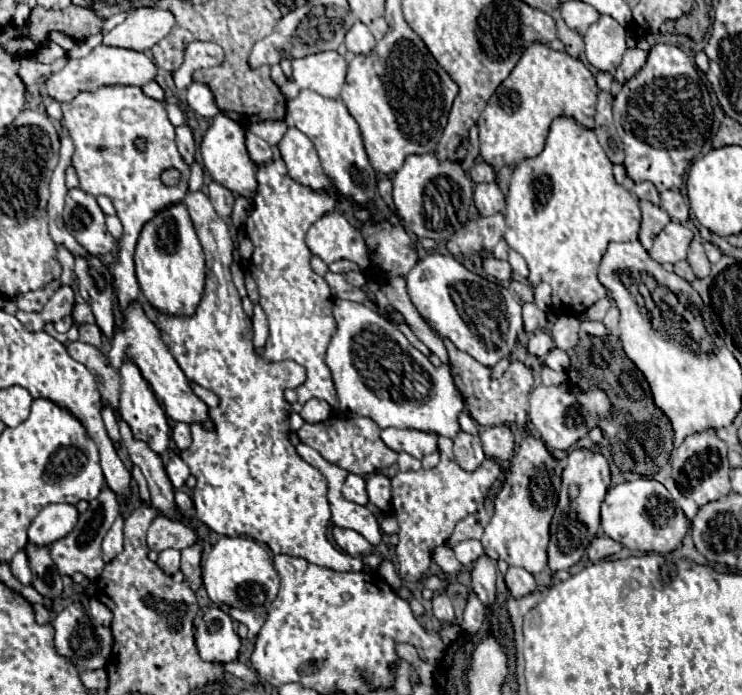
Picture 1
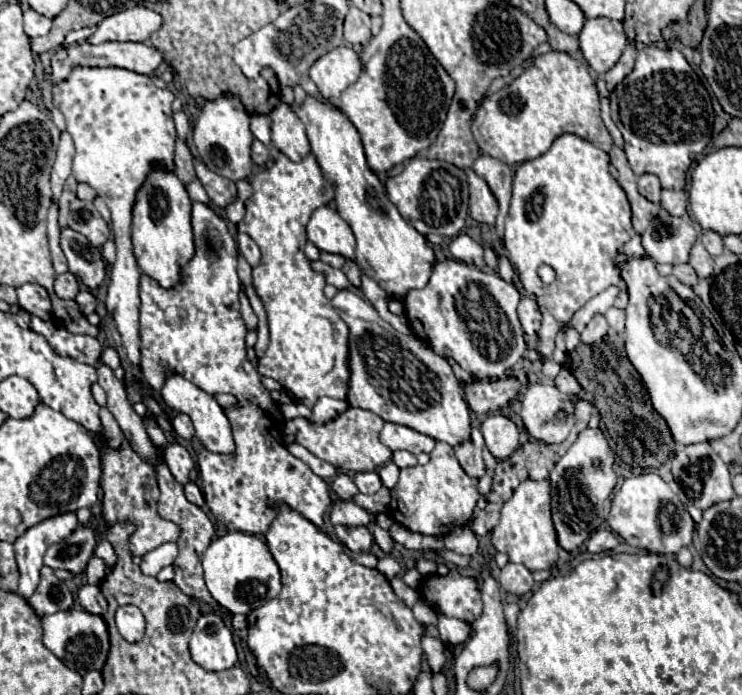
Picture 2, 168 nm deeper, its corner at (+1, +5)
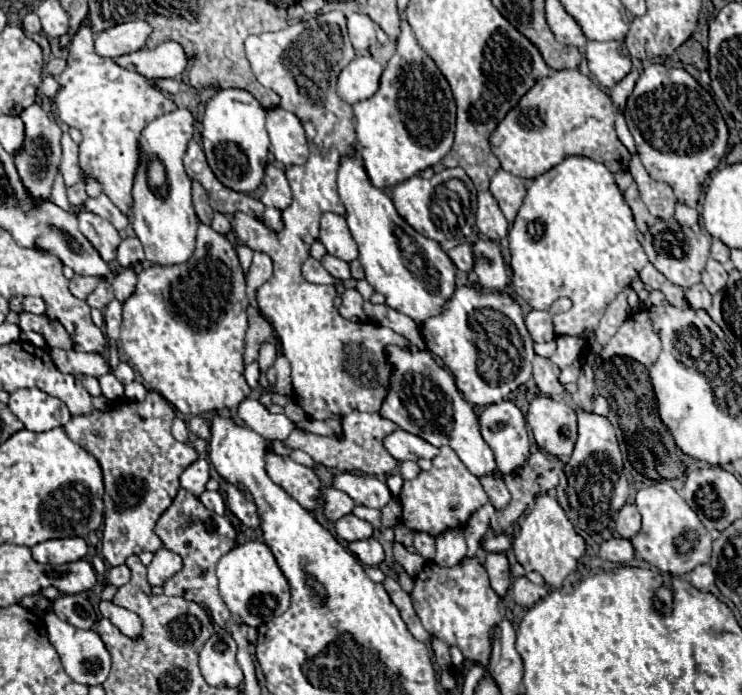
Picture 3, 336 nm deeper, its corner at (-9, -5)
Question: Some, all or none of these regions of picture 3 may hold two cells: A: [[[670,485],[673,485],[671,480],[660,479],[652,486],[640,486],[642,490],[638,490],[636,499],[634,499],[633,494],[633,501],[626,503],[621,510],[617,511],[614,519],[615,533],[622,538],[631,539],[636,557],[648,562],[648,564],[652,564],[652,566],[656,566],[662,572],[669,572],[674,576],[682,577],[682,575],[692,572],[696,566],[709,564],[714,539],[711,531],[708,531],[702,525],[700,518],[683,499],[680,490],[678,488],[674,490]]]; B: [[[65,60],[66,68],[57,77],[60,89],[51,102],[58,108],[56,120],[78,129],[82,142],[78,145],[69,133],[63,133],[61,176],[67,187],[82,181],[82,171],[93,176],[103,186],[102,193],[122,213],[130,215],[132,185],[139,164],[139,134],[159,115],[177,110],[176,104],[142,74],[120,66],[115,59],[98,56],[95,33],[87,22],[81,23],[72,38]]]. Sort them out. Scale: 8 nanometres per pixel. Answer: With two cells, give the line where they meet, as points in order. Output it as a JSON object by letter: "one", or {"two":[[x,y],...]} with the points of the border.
{"A":{"two":[[633,501],[635,508],[640,514],[640,528],[630,538]]},"B":{"two":[[79,145],[78,162],[79,167],[83,170]]}}

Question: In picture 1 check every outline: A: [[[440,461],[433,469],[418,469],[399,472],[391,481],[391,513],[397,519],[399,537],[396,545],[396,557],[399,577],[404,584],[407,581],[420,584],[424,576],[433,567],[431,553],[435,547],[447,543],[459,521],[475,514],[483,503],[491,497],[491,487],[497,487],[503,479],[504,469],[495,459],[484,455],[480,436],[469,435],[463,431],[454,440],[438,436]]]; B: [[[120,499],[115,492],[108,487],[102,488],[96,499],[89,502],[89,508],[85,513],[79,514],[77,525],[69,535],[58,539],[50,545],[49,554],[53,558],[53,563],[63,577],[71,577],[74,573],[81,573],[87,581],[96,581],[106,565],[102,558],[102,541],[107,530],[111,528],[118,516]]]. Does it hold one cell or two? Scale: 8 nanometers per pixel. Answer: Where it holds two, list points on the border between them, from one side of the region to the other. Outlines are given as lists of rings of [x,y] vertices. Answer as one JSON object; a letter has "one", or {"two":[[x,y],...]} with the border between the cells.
{"A":{"two":[[453,440],[454,460],[463,469],[474,470],[485,457]]},"B":"one"}

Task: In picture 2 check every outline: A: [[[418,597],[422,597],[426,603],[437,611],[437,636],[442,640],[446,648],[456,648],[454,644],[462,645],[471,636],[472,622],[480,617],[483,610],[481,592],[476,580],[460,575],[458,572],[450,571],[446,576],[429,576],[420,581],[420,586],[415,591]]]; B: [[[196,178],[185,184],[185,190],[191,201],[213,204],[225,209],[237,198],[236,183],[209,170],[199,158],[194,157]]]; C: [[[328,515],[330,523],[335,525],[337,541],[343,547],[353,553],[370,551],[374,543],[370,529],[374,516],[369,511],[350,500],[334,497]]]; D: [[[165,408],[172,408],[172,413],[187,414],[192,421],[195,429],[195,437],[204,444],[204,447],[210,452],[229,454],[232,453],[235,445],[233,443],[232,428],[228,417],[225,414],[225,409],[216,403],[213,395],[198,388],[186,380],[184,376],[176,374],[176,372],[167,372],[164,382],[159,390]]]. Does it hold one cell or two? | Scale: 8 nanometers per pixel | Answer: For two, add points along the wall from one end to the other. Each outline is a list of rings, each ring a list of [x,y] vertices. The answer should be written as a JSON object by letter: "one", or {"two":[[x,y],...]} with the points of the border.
{"A":{"two":[[437,611],[457,617],[470,625]]},"B":{"two":[[197,176],[205,190],[211,203]]},"C":{"two":[[335,525],[365,525],[369,527]]},"D":"one"}

